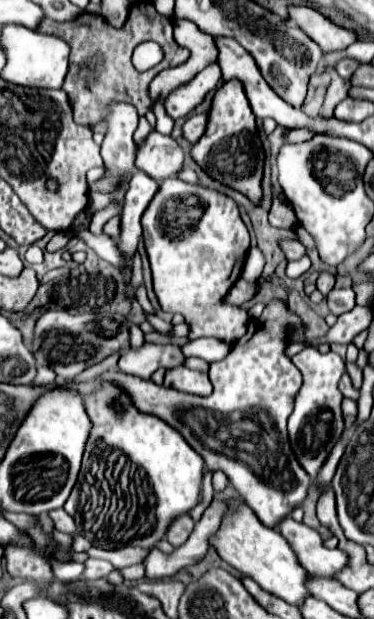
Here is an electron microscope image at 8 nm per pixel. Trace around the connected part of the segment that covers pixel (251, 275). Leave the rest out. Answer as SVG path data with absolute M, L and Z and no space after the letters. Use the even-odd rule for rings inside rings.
M253 246L249 252L247 252L247 258L245 258L245 266L241 270L241 278L247 280L247 282L257 282L261 272L263 272L263 266L265 266L265 258L261 254L261 250L257 246Z

